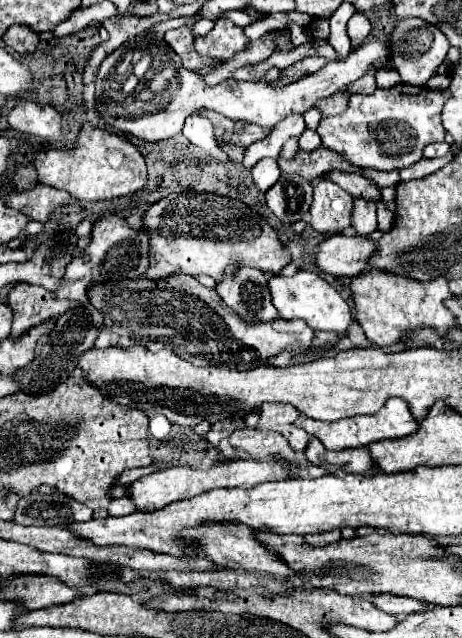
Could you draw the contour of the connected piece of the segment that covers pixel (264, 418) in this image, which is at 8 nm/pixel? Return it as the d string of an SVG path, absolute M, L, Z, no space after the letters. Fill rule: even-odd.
M264 402L260 406L260 420L256 424L256 430L276 430L288 440L292 450L304 452L306 442L308 442L308 434L302 432L294 424L298 416L300 416L298 410L294 410L294 406L290 406L290 404Z

